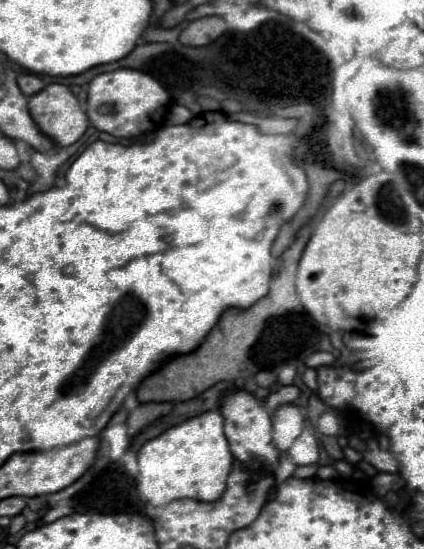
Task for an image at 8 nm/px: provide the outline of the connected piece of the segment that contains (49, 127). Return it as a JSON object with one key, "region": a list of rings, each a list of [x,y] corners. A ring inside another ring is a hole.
{"region":[[[51,83],[29,97],[29,111],[39,129],[59,147],[73,145],[89,127],[87,115],[67,85]]]}

